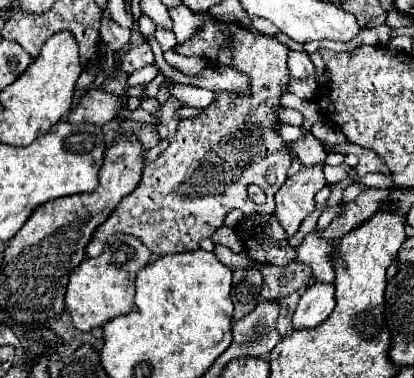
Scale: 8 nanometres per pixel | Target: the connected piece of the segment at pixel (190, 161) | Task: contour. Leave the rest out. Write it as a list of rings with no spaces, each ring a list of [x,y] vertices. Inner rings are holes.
[[[206,16],[202,26],[192,34],[190,40],[176,44],[176,52],[184,56],[198,56],[206,58],[210,66],[228,66],[232,70],[238,70],[250,78],[250,92],[238,94],[238,92],[220,92],[216,90],[216,100],[204,108],[198,116],[186,118],[178,124],[176,134],[170,138],[170,144],[166,150],[160,152],[160,156],[154,162],[144,164],[142,180],[136,186],[132,194],[128,194],[112,212],[112,216],[96,230],[94,240],[86,248],[88,256],[98,256],[102,254],[104,242],[108,236],[116,232],[132,234],[140,238],[154,254],[158,256],[168,256],[168,254],[178,254],[178,252],[192,252],[198,250],[198,242],[202,238],[210,238],[224,222],[224,216],[238,208],[246,216],[250,214],[274,214],[276,204],[274,204],[274,194],[276,190],[286,182],[286,174],[290,164],[296,160],[296,156],[290,152],[288,144],[280,138],[280,118],[278,110],[282,108],[280,98],[282,94],[290,92],[288,90],[288,80],[290,80],[290,70],[288,70],[288,52],[290,48],[276,38],[270,36],[254,36],[248,28],[234,24],[234,22],[220,22],[212,16]],[[256,184],[266,192],[266,204],[264,206],[254,206],[248,200],[248,186]]]

